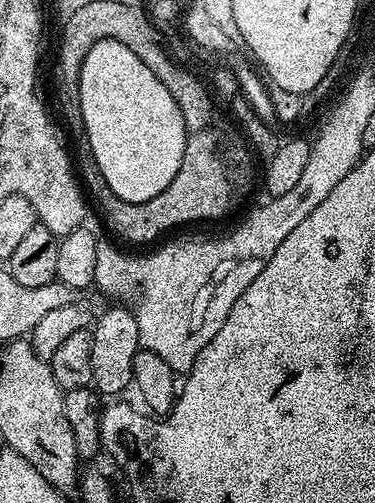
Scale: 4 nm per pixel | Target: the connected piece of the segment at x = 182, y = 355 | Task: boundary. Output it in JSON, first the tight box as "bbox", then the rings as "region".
{"bbox":[94,190,301,370],"region":[[[289,190],[285,195],[287,195],[287,208],[283,208],[283,199],[280,196],[264,199],[265,202],[260,208],[253,209],[228,236],[223,236],[220,240],[171,240],[168,244],[160,243],[158,245],[160,248],[152,256],[126,256],[125,253],[118,252],[105,238],[99,238],[97,239],[97,270],[95,271],[94,287],[100,288],[109,296],[135,296],[133,311],[137,318],[140,345],[148,352],[161,354],[161,358],[165,358],[165,362],[169,362],[171,368],[186,370],[199,357],[201,350],[205,350],[205,346],[215,337],[217,330],[221,330],[221,326],[225,326],[225,318],[229,318],[229,310],[233,310],[233,302],[237,302],[237,298],[241,298],[241,294],[245,294],[245,290],[249,288],[253,278],[257,278],[257,274],[261,274],[261,270],[265,270],[269,258],[273,258],[273,254],[277,254],[277,246],[281,246],[281,242],[285,242],[285,238],[289,238],[289,234],[293,234],[293,230],[297,230],[297,226],[301,226],[299,204],[295,204],[295,192]]]}

